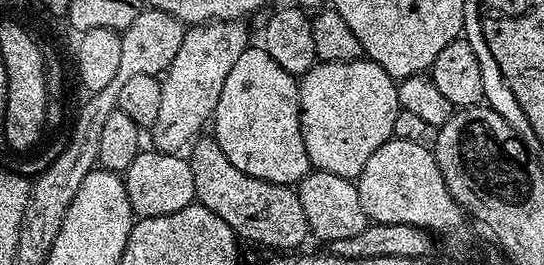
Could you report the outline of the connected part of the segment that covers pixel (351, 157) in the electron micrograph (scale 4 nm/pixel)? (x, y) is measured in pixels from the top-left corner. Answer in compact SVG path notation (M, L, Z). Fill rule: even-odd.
M360 57L353 61L336 63L316 62L298 80L299 116L301 117L301 137L305 137L305 153L309 153L312 168L325 173L337 173L337 177L358 180L365 161L393 138L393 121L397 121L399 112L399 89L381 65L372 59Z

